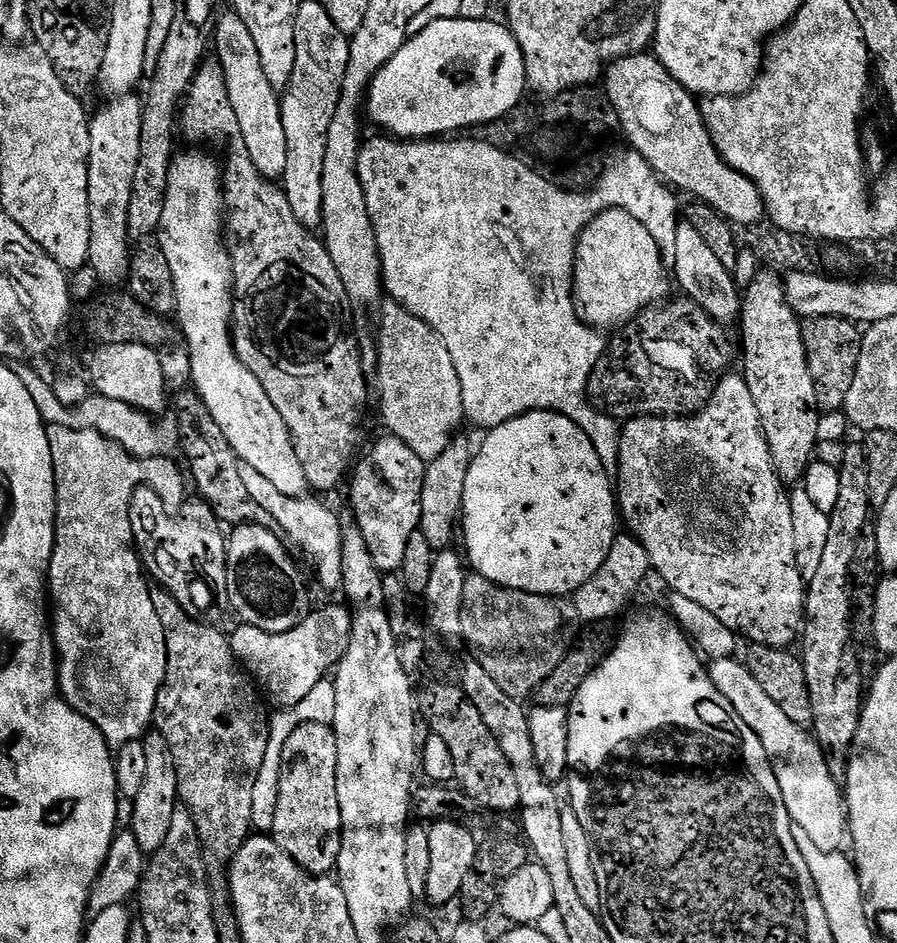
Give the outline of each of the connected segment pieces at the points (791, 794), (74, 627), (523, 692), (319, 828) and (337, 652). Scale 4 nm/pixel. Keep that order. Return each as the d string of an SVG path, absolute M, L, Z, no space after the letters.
M735 659L711 663L710 675L714 686L718 686L730 706L738 710L738 718L758 734L758 742L762 742L762 750L766 750L768 761L772 763L774 778L778 778L778 790L782 790L782 802L786 802L793 824L806 830L810 842L814 842L818 850L841 851L845 847L843 844L846 844L846 829L849 827L846 798L841 785L831 778L823 750L805 729L782 714L782 709L766 694L766 690L758 686L748 667L736 663Z
M49 427L48 441L50 442L50 454L54 462L54 478L56 479L56 541L60 542L60 548L64 548L64 552L60 552L60 560L64 560L64 556L68 556L68 548L76 548L76 576L72 576L72 584L56 584L56 587L50 590L50 631L56 641L58 653L60 694L74 711L85 716L90 722L94 722L94 726L98 726L98 730L106 738L109 748L119 750L127 743L139 741L144 733L149 731L156 714L156 699L164 684L168 669L166 634L162 621L158 618L158 612L154 610L152 588L144 581L144 576L140 573L142 560L138 555L137 545L131 534L130 504L140 472L136 472L135 456L128 453L122 445L108 440L98 432L90 430L75 432L73 429Z
M475 574L465 578L461 634L467 651L472 651L471 659L480 664L510 698L527 701L527 696L529 699L542 682L558 670L577 643L580 627L582 621L571 599L504 588Z
M301 724L286 744L281 782L278 792L277 818L274 822L274 840L284 853L313 876L321 878L336 872L340 857L340 833L344 831L342 814L338 806L338 746L336 733L320 724Z
M309 614L294 630L282 634L270 634L247 626L237 629L230 636L233 655L262 692L264 687L263 695L269 701L272 699L280 710L292 710L302 703L339 665L348 649L349 632L336 632L326 614Z

